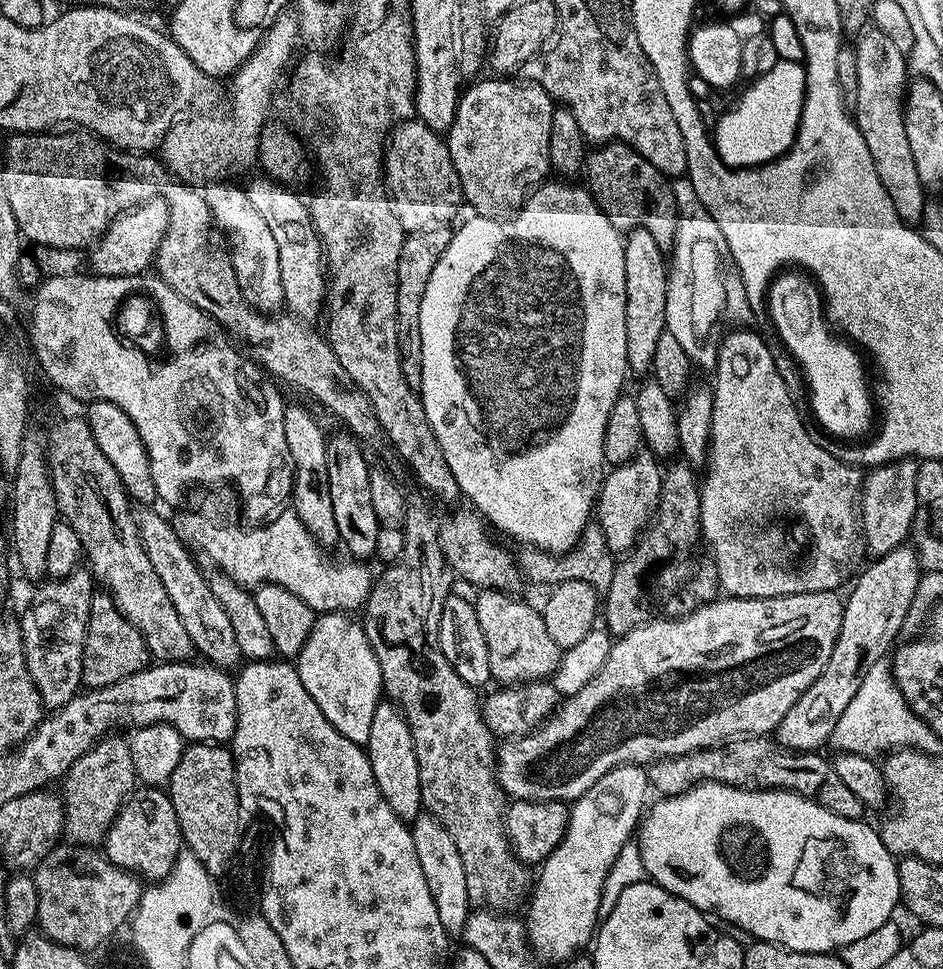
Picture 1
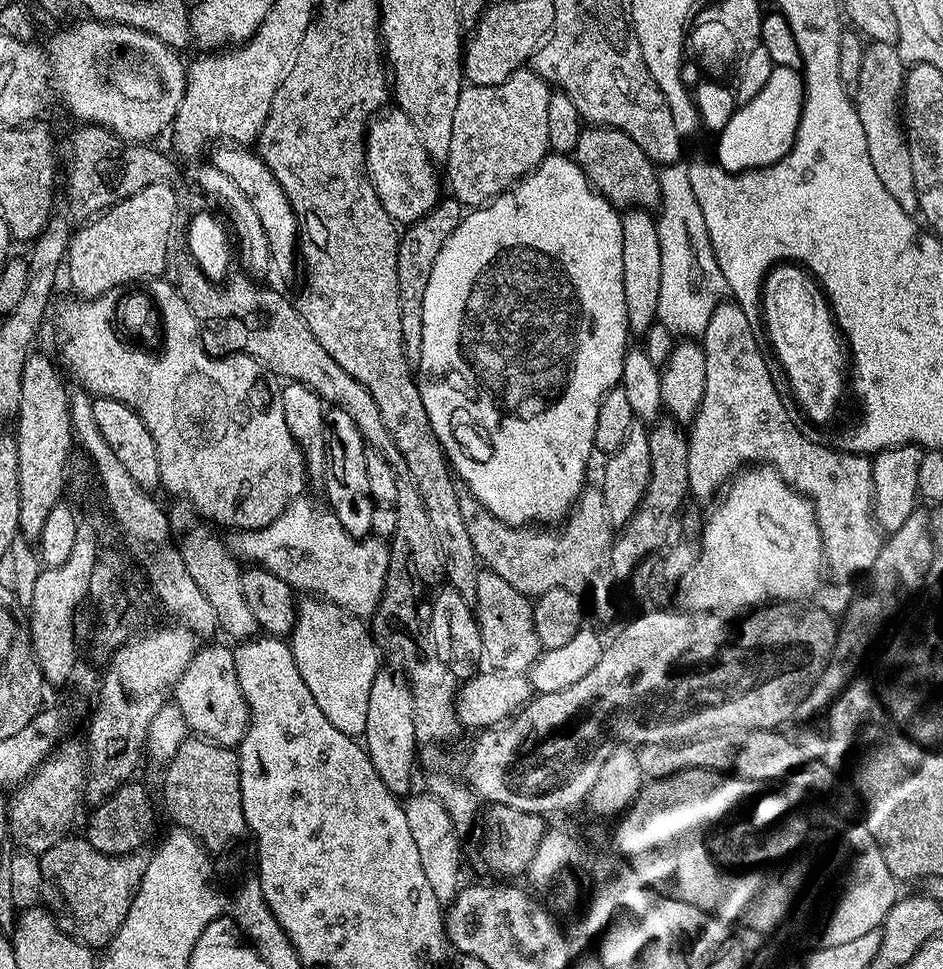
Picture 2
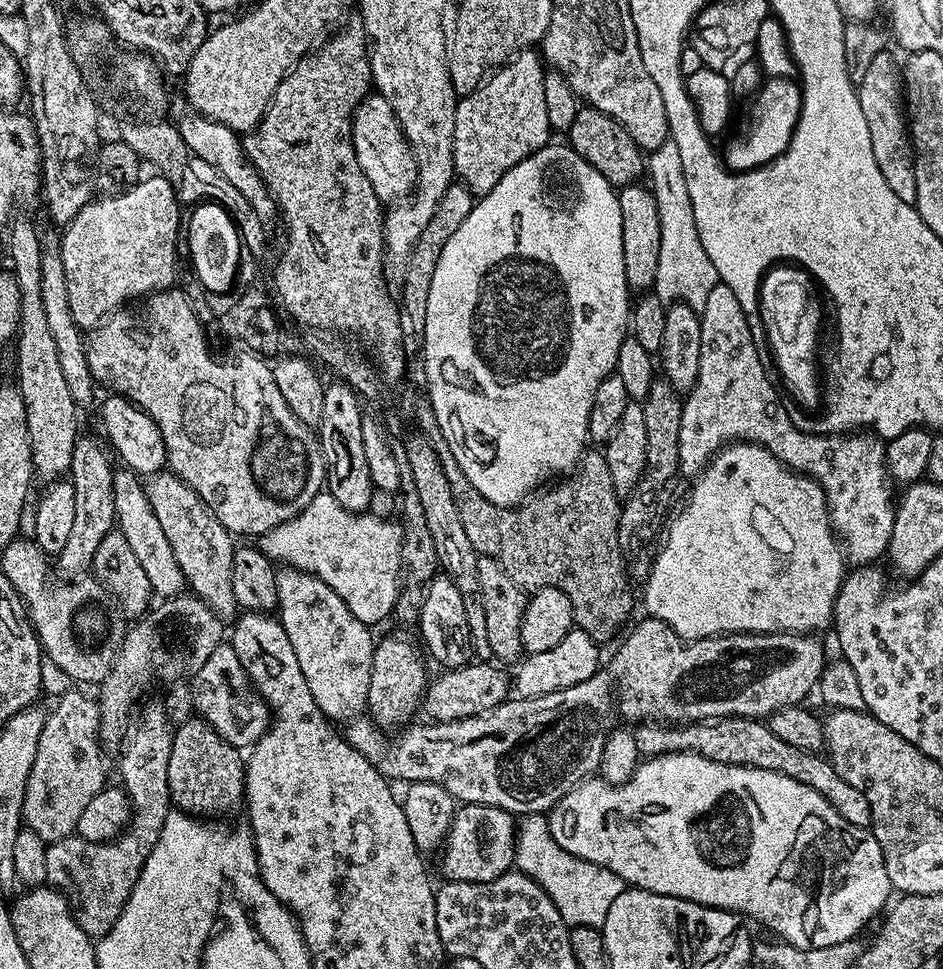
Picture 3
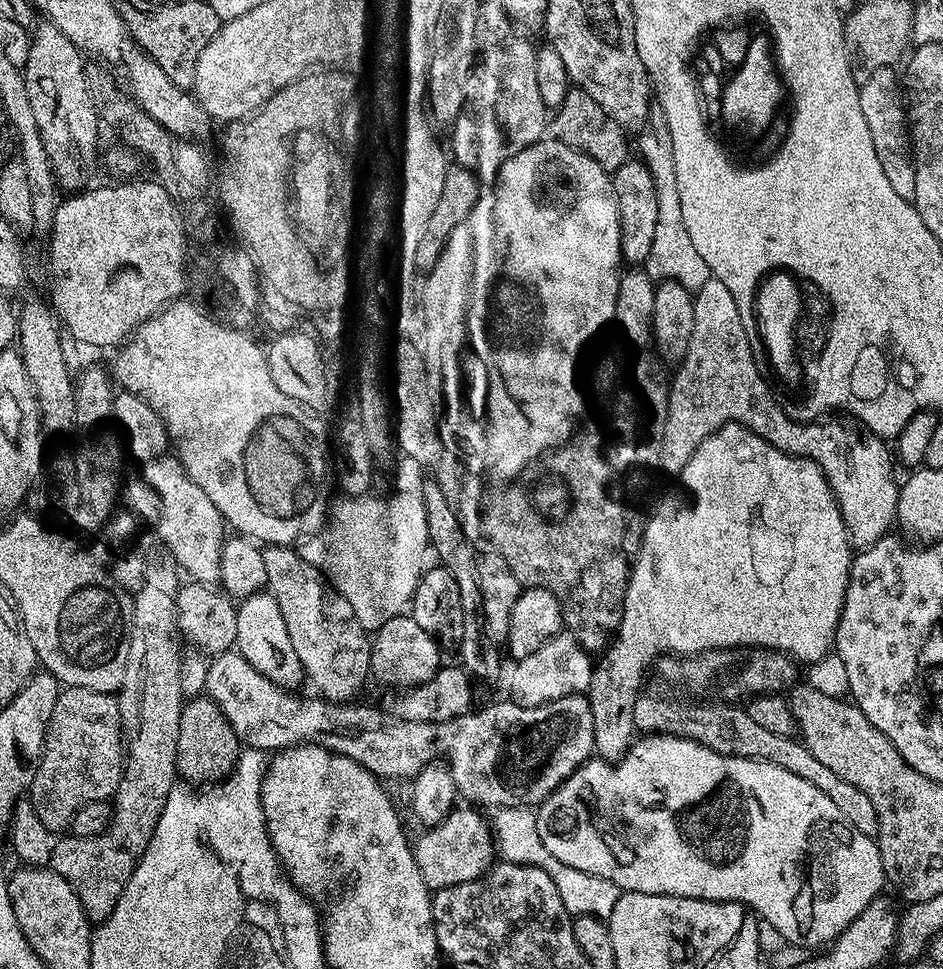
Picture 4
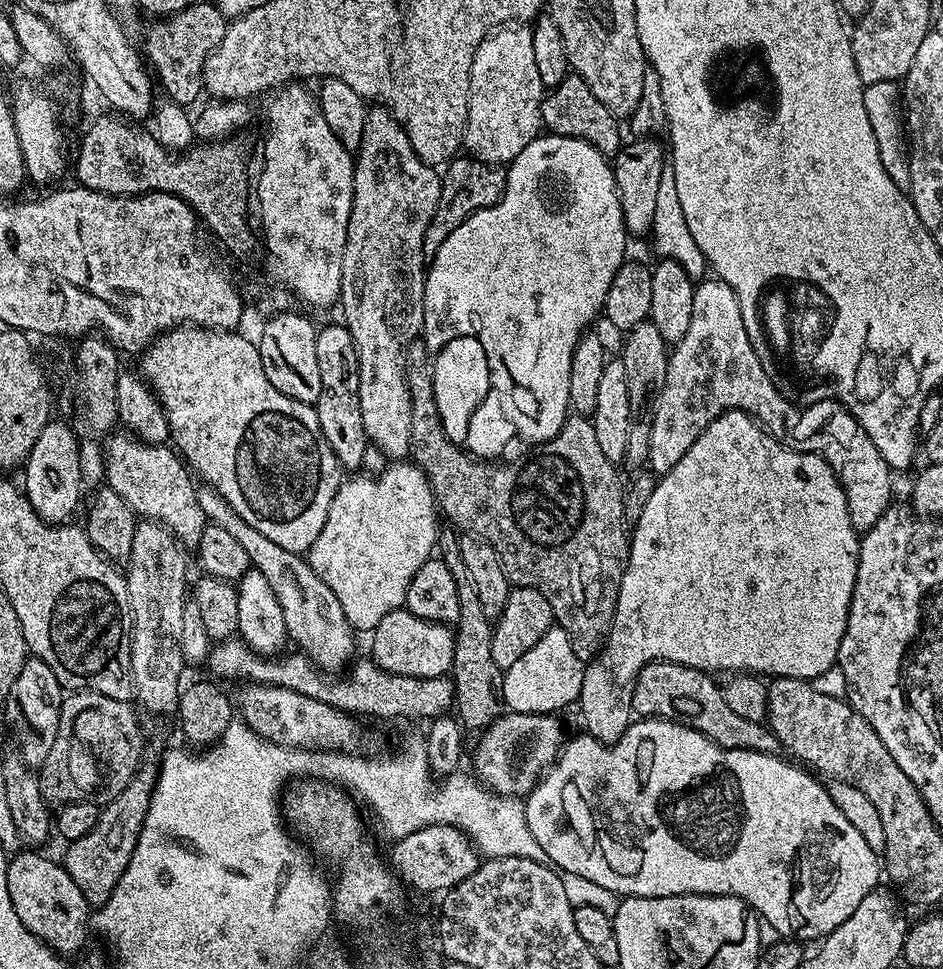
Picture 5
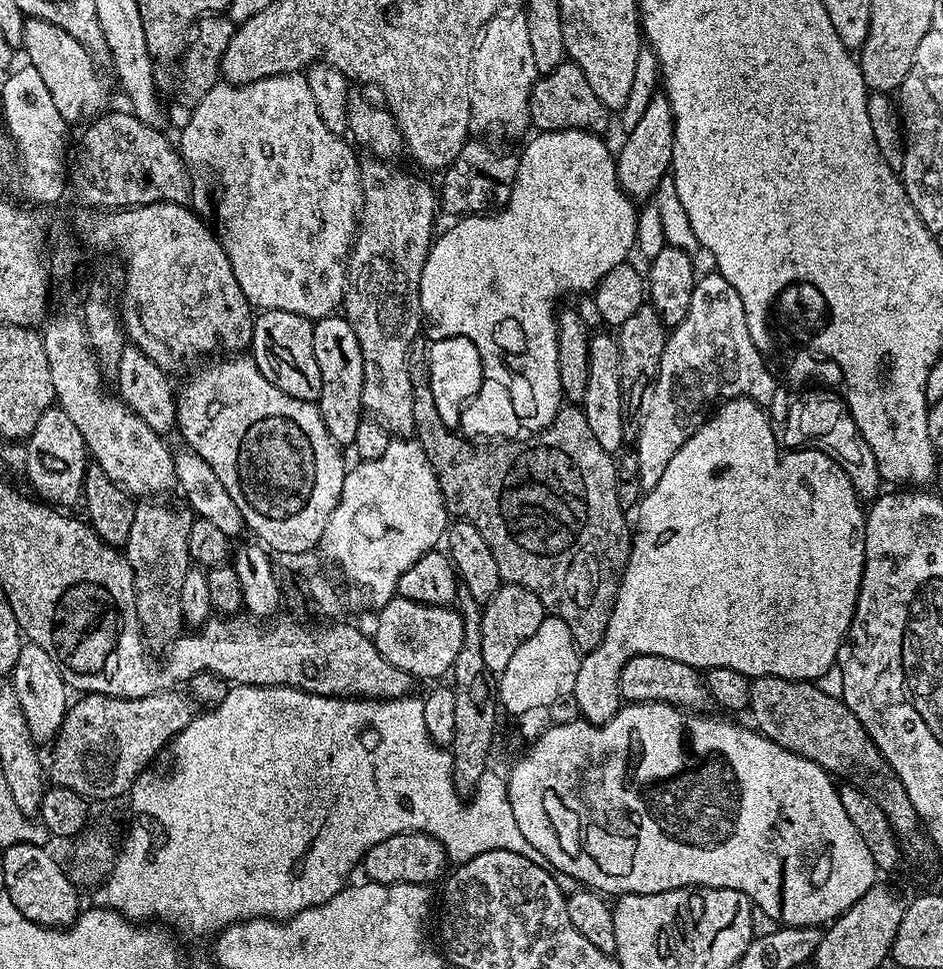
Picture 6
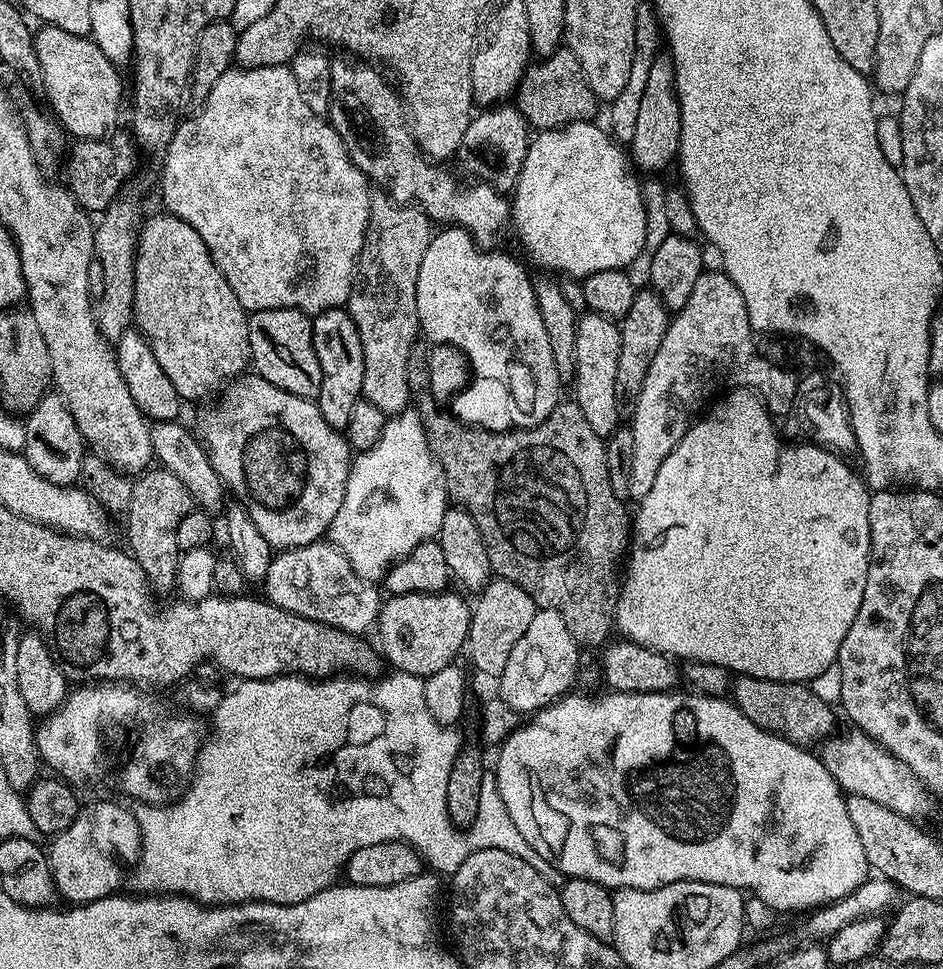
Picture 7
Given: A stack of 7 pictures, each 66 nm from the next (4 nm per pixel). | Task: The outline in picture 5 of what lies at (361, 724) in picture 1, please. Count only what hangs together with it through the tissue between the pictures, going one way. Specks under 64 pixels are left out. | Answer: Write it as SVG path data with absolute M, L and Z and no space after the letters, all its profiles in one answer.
M209 486L201 487L198 491L198 502L202 502L204 512L213 525L226 530L241 546L246 548L246 552L251 558L251 563L255 569L262 573L267 582L274 589L275 597L282 606L283 621L286 622L286 628L291 643L309 660L318 665L321 669L338 672L341 671L348 661L353 659L354 652L354 629L342 610L342 604L338 602L337 595L316 574L313 568L308 564L307 559L301 554L285 550L276 542L266 538L264 534L258 533L254 526L250 526L240 517L232 507Z

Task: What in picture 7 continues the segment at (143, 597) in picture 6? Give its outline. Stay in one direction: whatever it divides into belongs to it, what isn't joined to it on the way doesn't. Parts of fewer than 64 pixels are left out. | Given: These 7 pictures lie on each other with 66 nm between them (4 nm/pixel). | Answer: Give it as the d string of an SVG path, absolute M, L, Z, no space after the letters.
M162 466L149 467L147 472L135 477L130 506L126 513L128 519L128 544L133 558L142 566L148 579L148 587L153 593L172 592L176 587L176 571L180 561L181 548L176 531L179 523L194 509L190 490L178 482L173 472Z

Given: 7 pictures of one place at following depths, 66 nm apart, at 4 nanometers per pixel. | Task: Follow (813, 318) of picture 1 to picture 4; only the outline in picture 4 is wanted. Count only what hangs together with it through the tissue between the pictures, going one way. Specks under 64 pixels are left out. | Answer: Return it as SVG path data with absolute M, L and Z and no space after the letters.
M776 270L763 278L760 284L757 285L754 294L754 304L756 300L756 322L758 324L760 338L773 368L788 384L794 384L796 382L798 384L802 378L802 370L798 357L798 329L804 314L804 309L799 299L799 289L799 281L791 273L784 270Z

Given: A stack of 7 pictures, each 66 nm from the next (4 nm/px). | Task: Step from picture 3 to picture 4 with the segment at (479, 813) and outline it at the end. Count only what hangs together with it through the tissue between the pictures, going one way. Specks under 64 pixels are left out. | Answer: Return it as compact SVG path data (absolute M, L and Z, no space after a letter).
M453 807L452 813L441 824L425 827L424 833L417 840L415 837L412 844L418 870L422 870L422 878L429 890L477 880L492 867L497 855L491 823L485 817L483 820L473 807L460 807Z

